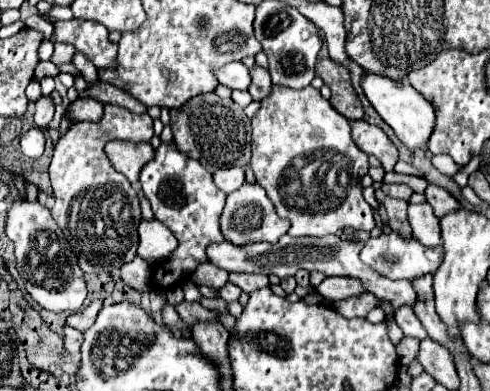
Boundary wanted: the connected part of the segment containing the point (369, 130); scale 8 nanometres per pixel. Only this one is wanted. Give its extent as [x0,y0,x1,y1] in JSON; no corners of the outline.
[351,121,397,171]

